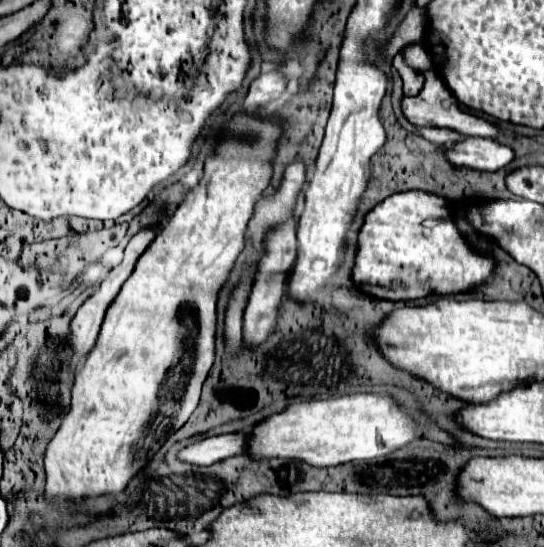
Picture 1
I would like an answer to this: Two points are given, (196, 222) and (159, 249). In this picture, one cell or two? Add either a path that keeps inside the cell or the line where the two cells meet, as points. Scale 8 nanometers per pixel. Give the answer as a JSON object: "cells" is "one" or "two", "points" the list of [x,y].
{"cells":"one","points":[[177,229],[164,247]]}

